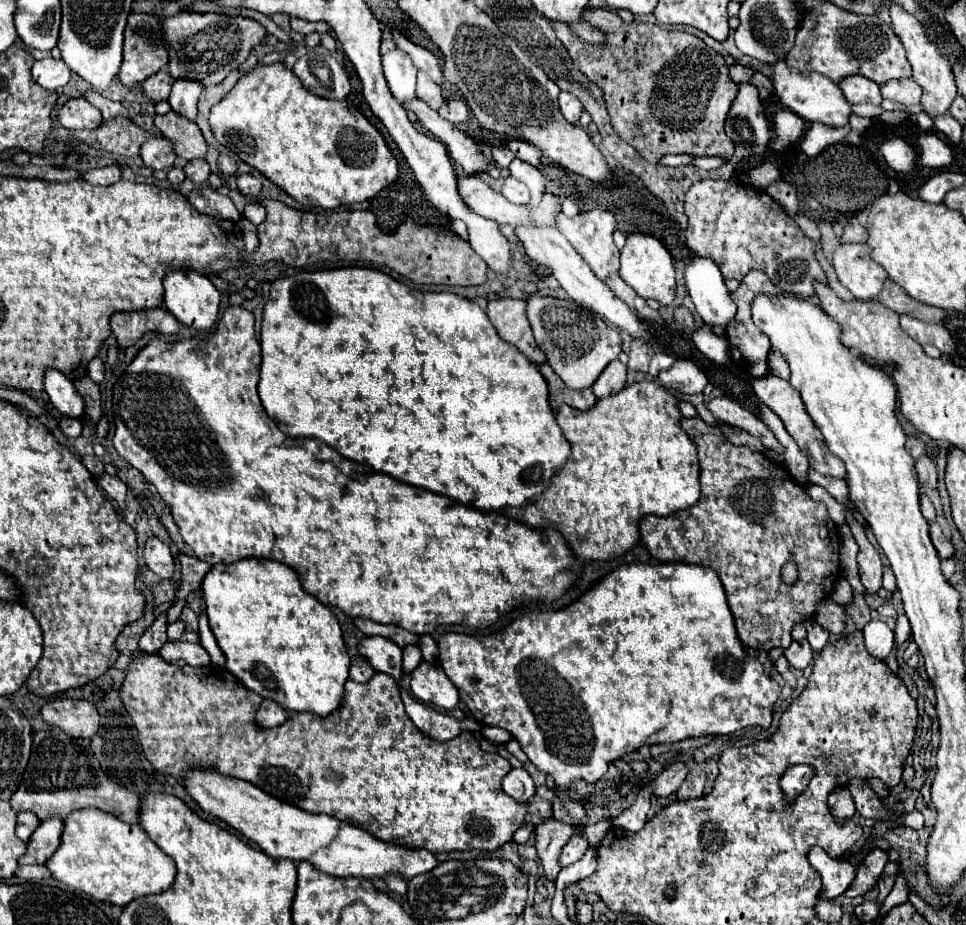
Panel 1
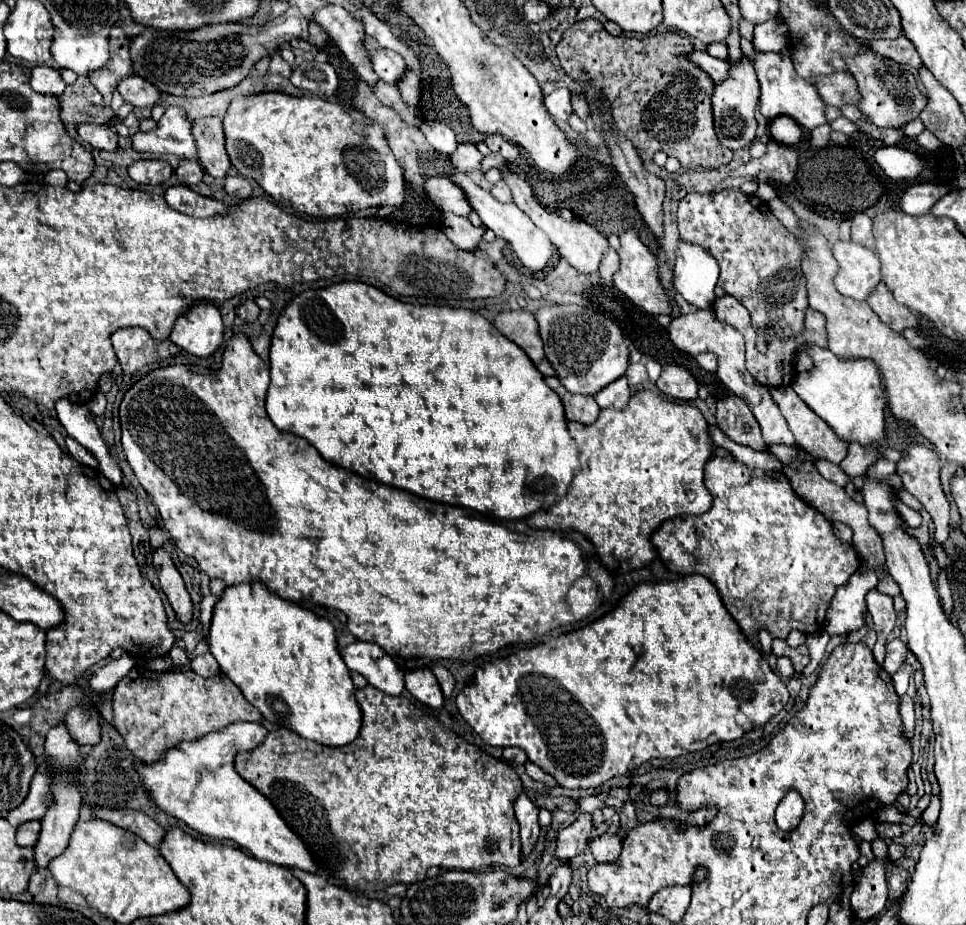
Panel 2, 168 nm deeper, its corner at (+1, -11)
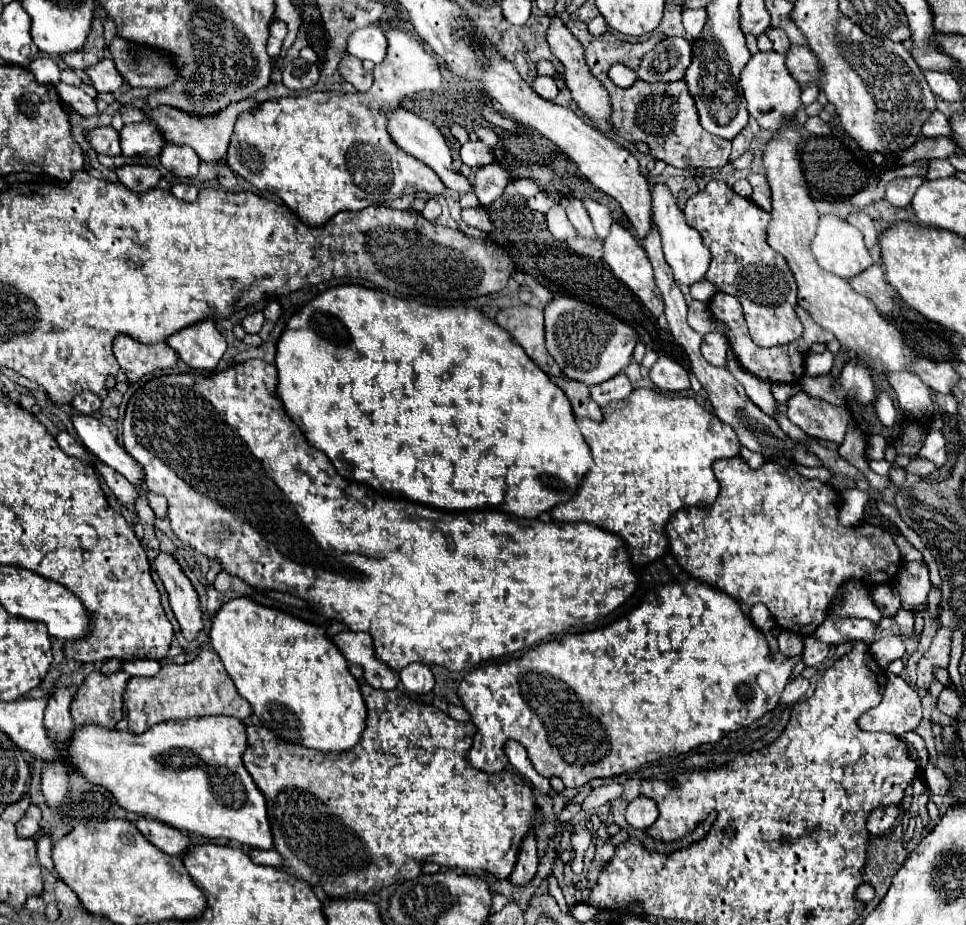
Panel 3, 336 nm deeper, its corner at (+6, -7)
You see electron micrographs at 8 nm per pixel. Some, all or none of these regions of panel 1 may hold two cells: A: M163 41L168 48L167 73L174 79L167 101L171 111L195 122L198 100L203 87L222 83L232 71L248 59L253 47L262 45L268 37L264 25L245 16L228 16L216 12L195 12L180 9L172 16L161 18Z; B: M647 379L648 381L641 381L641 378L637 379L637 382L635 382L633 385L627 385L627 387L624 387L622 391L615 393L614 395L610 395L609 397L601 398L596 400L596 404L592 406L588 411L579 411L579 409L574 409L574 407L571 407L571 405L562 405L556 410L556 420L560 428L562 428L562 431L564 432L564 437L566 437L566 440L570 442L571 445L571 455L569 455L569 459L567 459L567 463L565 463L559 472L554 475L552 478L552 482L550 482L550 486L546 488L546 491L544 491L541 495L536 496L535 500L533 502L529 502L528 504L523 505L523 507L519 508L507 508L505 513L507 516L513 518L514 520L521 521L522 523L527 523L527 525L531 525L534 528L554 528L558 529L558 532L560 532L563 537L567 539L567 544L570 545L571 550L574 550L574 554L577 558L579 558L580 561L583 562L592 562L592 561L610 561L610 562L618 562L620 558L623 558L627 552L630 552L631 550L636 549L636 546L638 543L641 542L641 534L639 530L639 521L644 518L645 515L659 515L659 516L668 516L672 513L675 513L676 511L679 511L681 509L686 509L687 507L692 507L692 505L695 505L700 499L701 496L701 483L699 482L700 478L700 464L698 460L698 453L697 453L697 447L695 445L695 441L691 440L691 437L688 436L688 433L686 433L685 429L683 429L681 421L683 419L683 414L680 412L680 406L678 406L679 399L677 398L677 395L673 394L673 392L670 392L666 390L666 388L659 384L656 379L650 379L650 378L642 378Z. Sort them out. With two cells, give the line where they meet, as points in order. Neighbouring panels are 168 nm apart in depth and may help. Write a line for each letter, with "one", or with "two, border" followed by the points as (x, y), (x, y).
A: two, border (174, 80), (177, 78), (195, 80), (203, 86)
B: one

